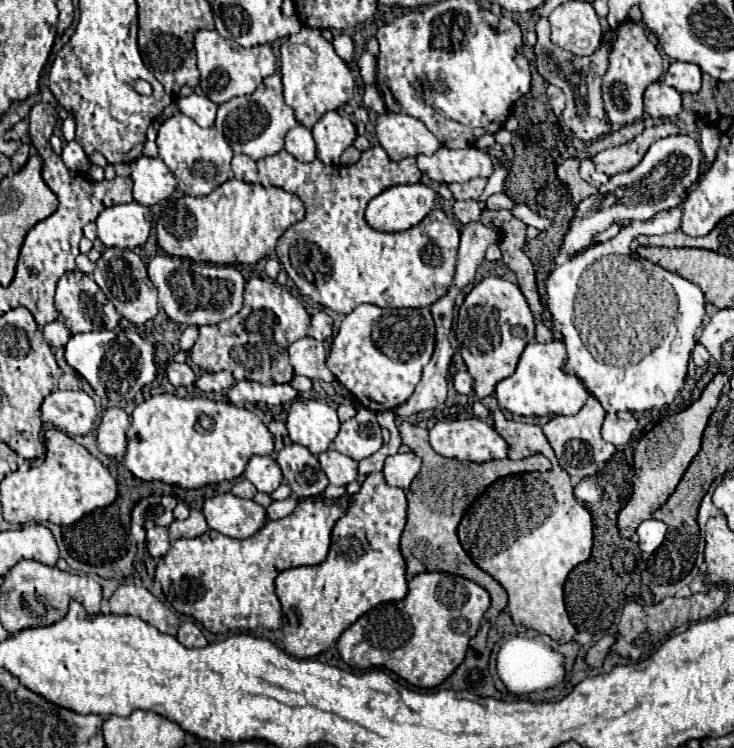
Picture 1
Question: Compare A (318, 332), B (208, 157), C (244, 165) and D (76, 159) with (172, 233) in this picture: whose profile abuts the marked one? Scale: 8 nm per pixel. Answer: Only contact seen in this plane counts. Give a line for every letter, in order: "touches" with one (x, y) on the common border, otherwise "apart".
A: apart
B: touches (209, 192)
C: touches (245, 180)
D: apart

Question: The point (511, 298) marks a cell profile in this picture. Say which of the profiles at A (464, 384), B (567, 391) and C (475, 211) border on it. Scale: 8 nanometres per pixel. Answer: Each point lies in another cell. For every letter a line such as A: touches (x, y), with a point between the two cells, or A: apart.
A: touches (471, 377)
B: touches (515, 368)
C: apart

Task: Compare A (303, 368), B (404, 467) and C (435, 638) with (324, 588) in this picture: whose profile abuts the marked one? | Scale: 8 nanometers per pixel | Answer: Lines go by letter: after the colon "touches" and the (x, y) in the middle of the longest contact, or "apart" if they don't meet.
A: apart
B: touches (389, 484)
C: touches (370, 609)

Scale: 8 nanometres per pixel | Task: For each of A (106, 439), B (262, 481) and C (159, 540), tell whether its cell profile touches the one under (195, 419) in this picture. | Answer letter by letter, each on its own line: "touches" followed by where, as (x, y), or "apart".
A: touches (126, 437)
B: touches (249, 460)
C: apart

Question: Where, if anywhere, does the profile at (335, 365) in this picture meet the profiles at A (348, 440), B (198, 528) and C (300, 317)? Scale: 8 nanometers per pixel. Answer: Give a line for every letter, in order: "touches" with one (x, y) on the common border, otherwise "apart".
A: touches (369, 409)
B: apart
C: apart

